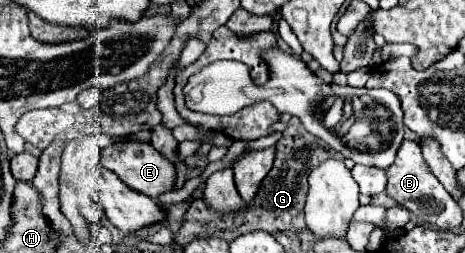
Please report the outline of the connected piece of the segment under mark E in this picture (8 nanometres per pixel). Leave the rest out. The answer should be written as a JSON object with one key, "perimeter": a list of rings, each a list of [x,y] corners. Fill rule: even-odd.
{"perimeter":[[[120,141],[110,147],[102,149],[102,165],[110,171],[114,171],[122,183],[126,183],[130,189],[148,195],[156,199],[164,191],[174,191],[174,181],[176,181],[176,169],[174,165],[160,153],[154,151],[152,143],[144,141]]]}

